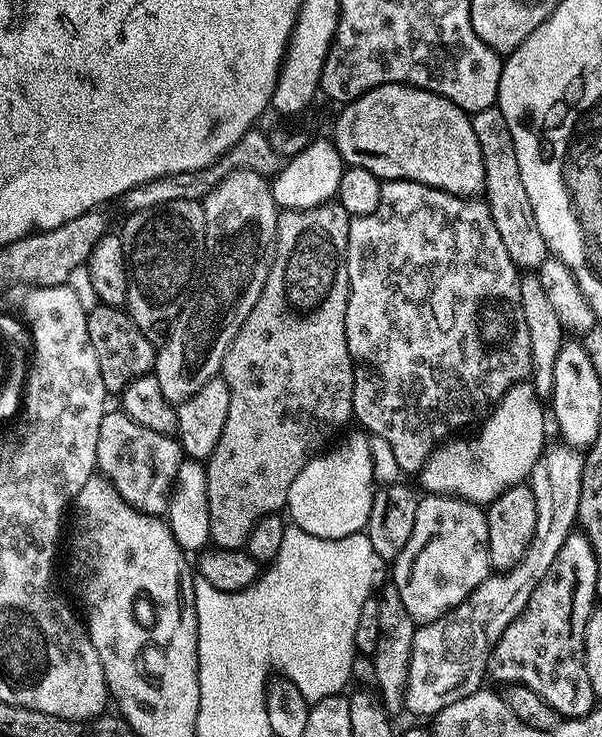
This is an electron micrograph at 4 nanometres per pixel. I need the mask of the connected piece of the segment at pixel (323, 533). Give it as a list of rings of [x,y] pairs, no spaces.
[[[359,435],[313,456],[290,485],[287,515],[290,520],[292,515],[291,523],[295,527],[306,530],[306,534],[314,534],[314,538],[346,538],[368,527],[374,491],[372,442],[367,435]]]

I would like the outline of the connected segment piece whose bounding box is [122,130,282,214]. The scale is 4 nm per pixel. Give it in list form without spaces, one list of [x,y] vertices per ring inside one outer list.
[[[253,130],[242,134],[242,138],[238,138],[238,142],[234,142],[234,146],[228,152],[223,152],[213,164],[193,172],[170,174],[146,182],[142,186],[134,186],[123,196],[122,204],[124,204],[126,210],[125,213],[131,214],[166,202],[178,202],[179,200],[203,201],[208,192],[214,190],[214,186],[218,186],[218,182],[222,182],[222,178],[226,178],[234,170],[245,168],[246,170],[254,170],[262,177],[271,178],[280,171],[281,167],[282,158],[278,154],[274,154],[274,146],[270,146],[267,135],[263,131],[260,133],[259,130]]]

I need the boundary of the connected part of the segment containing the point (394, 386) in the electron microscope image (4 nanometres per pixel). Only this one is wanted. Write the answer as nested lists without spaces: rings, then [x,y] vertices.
[[[385,180],[374,214],[354,216],[348,221],[346,270],[346,346],[352,359],[354,374],[353,417],[357,421],[360,419],[361,426],[365,428],[361,429],[365,433],[386,438],[390,450],[394,450],[394,458],[398,461],[401,473],[419,473],[434,445],[443,441],[451,433],[448,432],[451,428],[464,428],[472,423],[475,425],[496,407],[496,403],[504,397],[506,390],[510,390],[510,386],[527,381],[532,375],[530,333],[526,331],[526,318],[522,318],[518,269],[510,254],[506,254],[506,246],[498,235],[498,226],[494,226],[494,218],[483,199],[455,196],[413,180]]]

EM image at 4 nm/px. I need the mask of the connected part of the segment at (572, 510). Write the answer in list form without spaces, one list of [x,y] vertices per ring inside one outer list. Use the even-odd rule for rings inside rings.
[[[559,446],[549,447],[540,457],[530,477],[530,487],[536,503],[536,529],[532,535],[532,541],[523,559],[515,567],[503,571],[501,574],[489,575],[475,590],[470,593],[456,608],[450,609],[442,618],[438,618],[429,624],[419,625],[414,634],[413,648],[410,650],[408,662],[408,680],[403,691],[403,707],[409,708],[416,716],[428,716],[435,718],[446,706],[458,702],[458,698],[466,698],[470,694],[481,691],[480,684],[486,680],[488,672],[488,658],[492,655],[492,649],[502,638],[506,626],[522,614],[526,602],[530,602],[530,594],[542,578],[546,578],[546,570],[550,570],[550,562],[562,550],[562,542],[566,542],[568,536],[573,535],[578,521],[578,498],[582,490],[582,470],[584,469],[584,456],[575,448]]]

